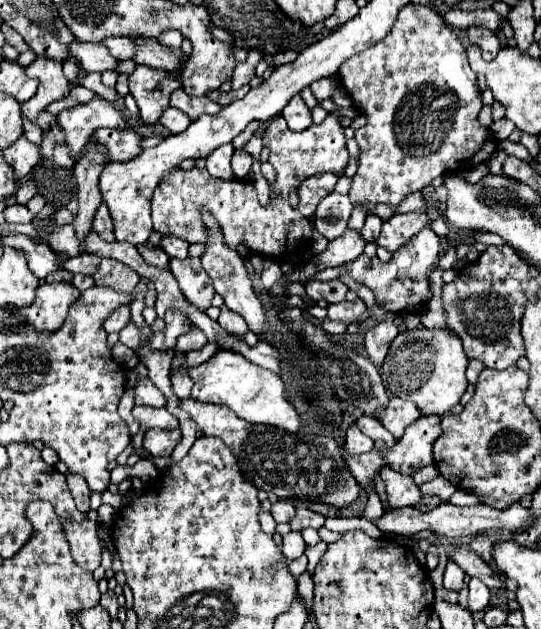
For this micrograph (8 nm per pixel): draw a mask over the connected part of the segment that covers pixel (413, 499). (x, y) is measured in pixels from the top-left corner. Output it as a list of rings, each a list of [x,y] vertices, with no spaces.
[[[383,467],[381,479],[387,487],[387,499],[391,507],[407,507],[407,505],[417,505],[421,501],[421,493],[413,477],[397,473],[391,467]]]

